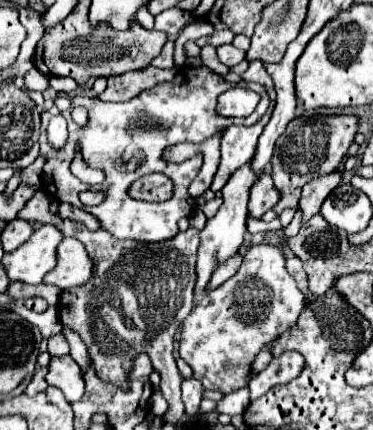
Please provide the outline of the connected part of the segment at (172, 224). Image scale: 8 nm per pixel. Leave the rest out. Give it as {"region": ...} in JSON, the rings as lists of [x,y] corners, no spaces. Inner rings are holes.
{"region":[[[182,66],[172,82],[160,82],[158,86],[144,90],[136,98],[128,102],[102,102],[98,98],[88,98],[80,96],[72,100],[74,106],[84,106],[88,110],[88,124],[78,126],[70,110],[64,112],[64,118],[68,120],[68,142],[62,150],[52,150],[46,140],[46,126],[52,116],[58,114],[58,108],[52,106],[50,110],[42,112],[42,126],[40,126],[40,154],[46,156],[46,164],[42,168],[42,188],[56,198],[58,202],[68,202],[72,206],[82,208],[84,204],[78,200],[78,194],[82,190],[90,190],[88,184],[78,180],[70,172],[70,162],[76,154],[76,148],[80,148],[80,154],[84,156],[84,162],[88,166],[104,166],[104,202],[100,206],[88,206],[88,212],[98,218],[100,226],[114,234],[116,238],[132,238],[140,242],[162,242],[166,238],[174,238],[178,234],[178,220],[184,216],[190,216],[194,210],[194,198],[188,194],[190,182],[196,178],[196,174],[202,168],[202,154],[194,154],[192,158],[174,164],[164,160],[164,150],[180,144],[180,142],[192,142],[200,144],[214,132],[226,130],[230,124],[240,124],[240,126],[250,126],[254,124],[264,112],[268,110],[270,98],[264,90],[264,86],[254,84],[254,82],[244,82],[244,88],[254,90],[260,94],[260,102],[256,110],[246,116],[246,118],[224,118],[216,112],[218,96],[224,90],[230,90],[234,84],[224,82],[222,76],[214,74],[210,68],[192,68],[192,66]],[[160,172],[168,176],[174,184],[172,198],[166,202],[142,202],[142,200],[132,200],[128,196],[128,188],[134,180]]]}

